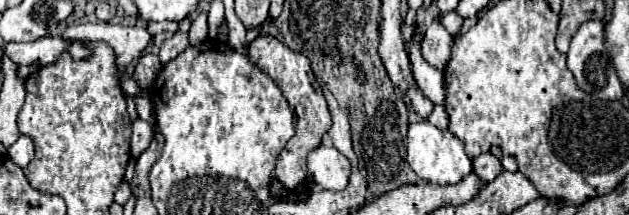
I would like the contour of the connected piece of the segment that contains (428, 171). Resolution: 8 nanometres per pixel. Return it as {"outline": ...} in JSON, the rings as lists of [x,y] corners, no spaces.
{"outline":[[[418,121],[410,125],[406,137],[406,149],[408,149],[408,165],[414,169],[414,173],[420,179],[426,179],[436,185],[454,185],[472,171],[472,159],[464,153],[462,141],[454,139],[450,131],[442,131],[428,121]]]}

